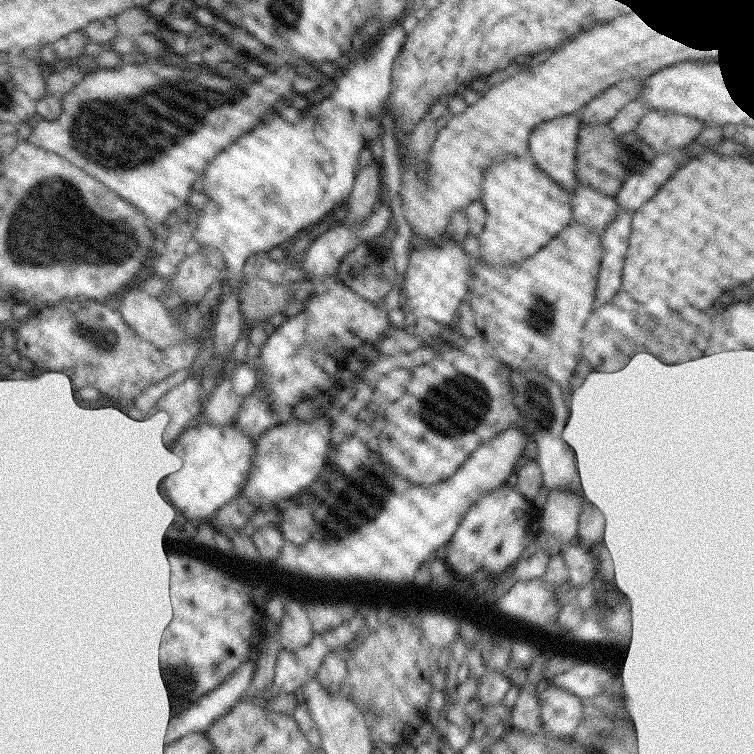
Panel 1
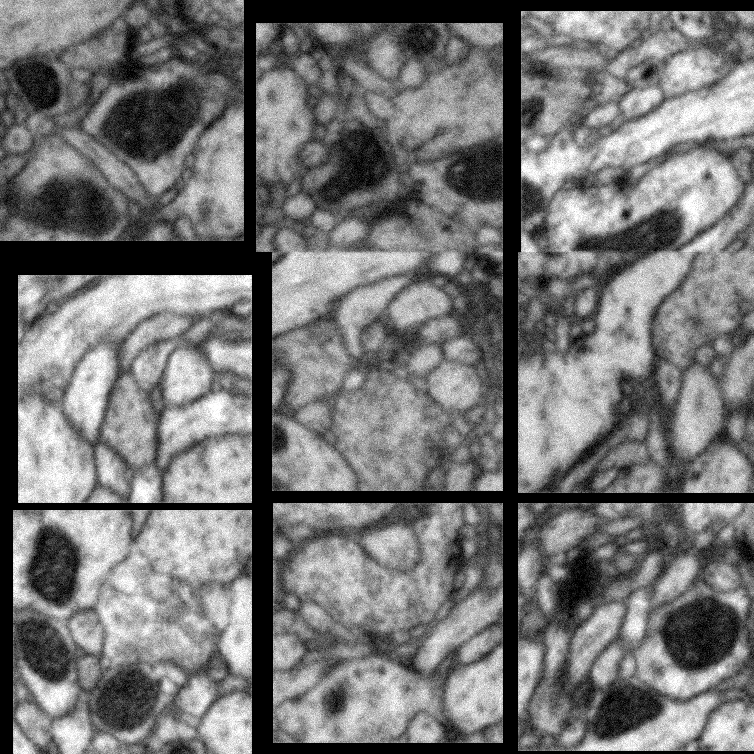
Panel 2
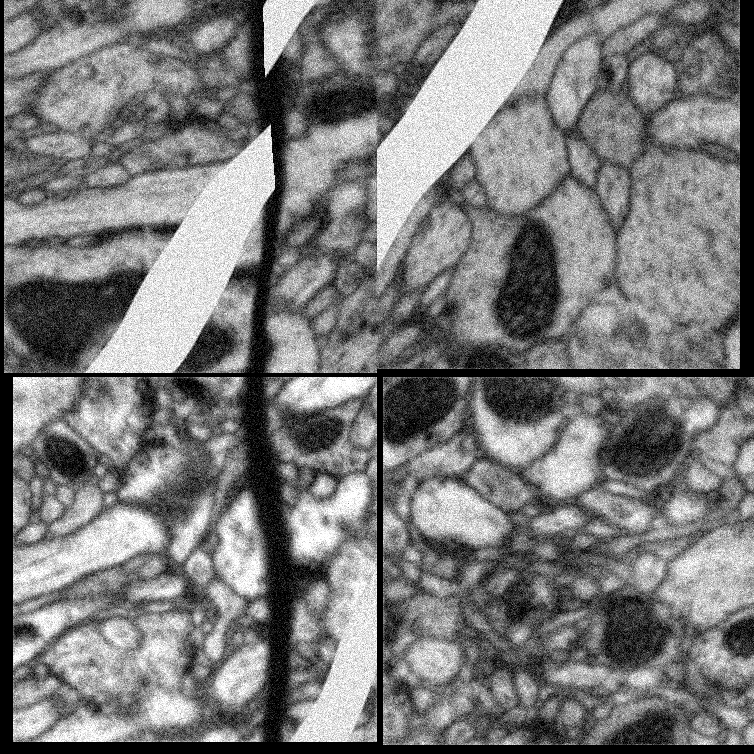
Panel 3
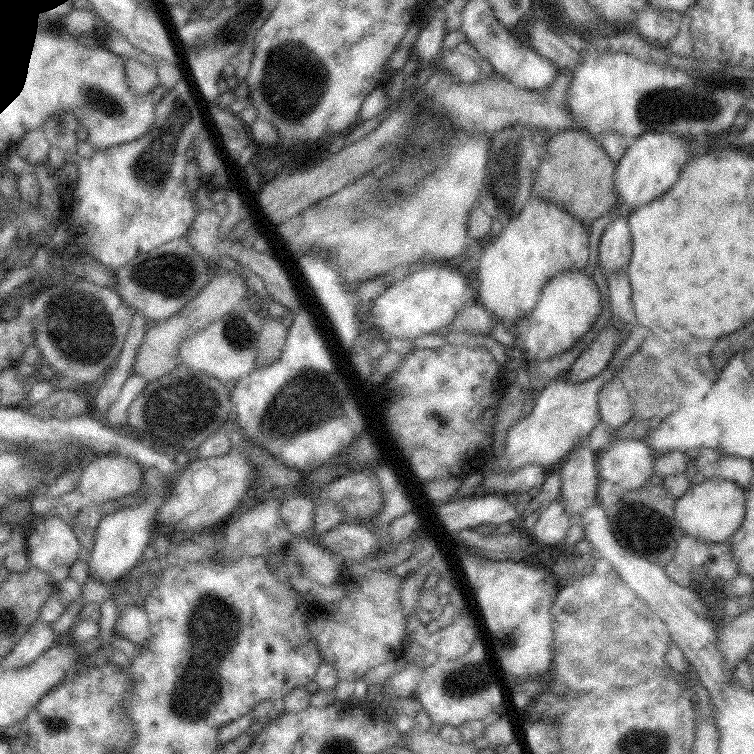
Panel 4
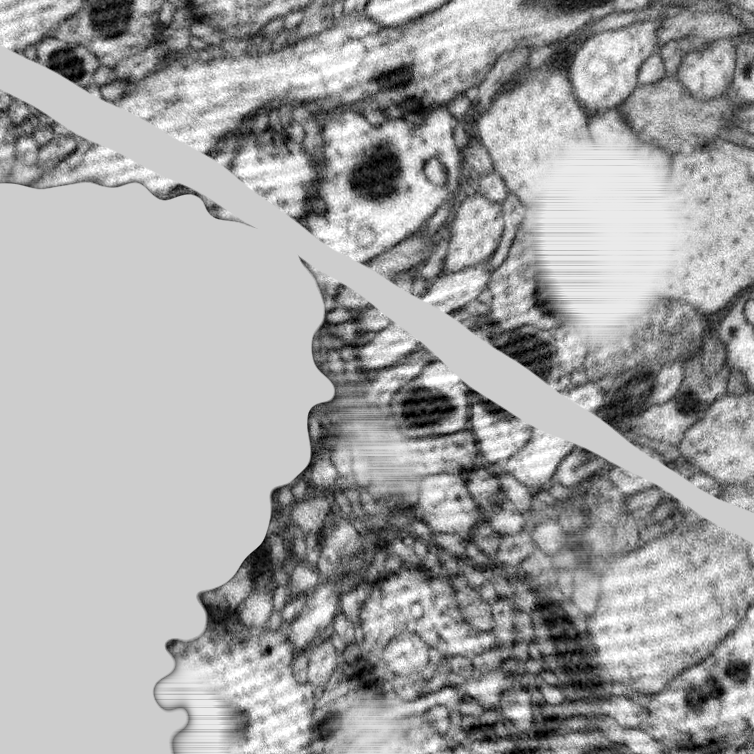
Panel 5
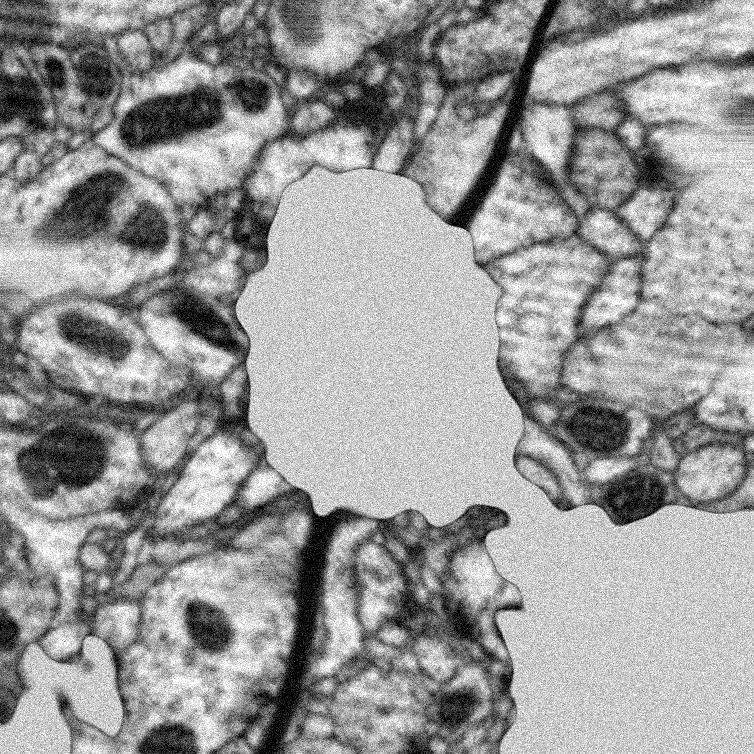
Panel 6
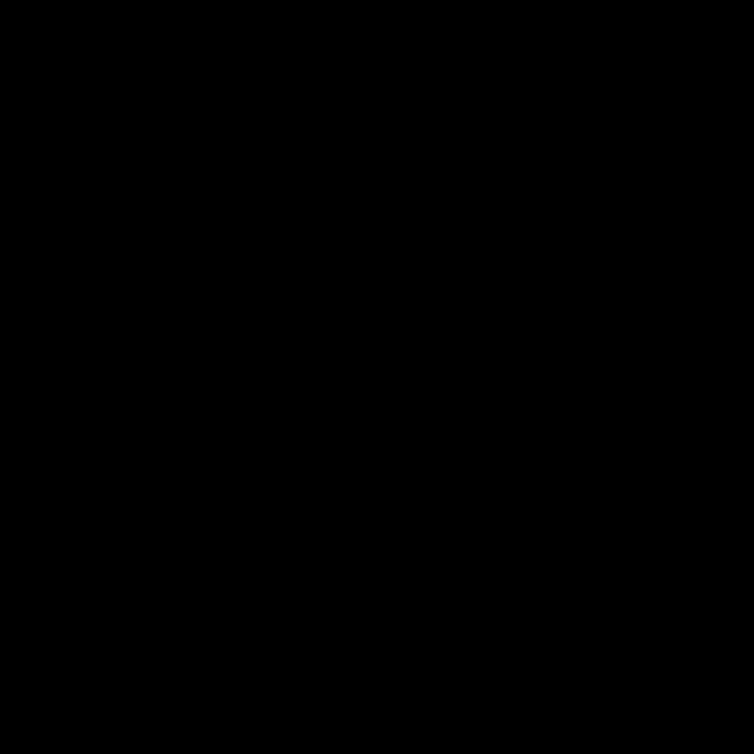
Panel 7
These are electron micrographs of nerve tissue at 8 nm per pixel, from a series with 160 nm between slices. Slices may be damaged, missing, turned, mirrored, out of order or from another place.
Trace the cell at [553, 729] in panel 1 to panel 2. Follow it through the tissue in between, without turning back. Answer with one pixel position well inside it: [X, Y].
[290, 250]

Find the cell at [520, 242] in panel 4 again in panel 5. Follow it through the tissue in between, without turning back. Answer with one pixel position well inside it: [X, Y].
[537, 136]

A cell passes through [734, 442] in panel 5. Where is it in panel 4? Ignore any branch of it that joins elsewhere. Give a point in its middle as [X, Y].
[710, 512]

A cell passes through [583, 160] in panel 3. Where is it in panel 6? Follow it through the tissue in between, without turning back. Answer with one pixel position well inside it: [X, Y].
[601, 229]

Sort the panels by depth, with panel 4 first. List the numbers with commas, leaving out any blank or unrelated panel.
4, 6, 1, 2, 3, 5

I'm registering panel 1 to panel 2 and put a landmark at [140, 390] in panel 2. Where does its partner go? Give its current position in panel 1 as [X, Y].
[624, 126]

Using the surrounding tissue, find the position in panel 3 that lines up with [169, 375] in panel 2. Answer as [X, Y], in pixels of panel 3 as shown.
[629, 90]

